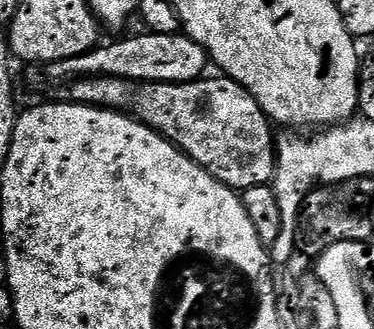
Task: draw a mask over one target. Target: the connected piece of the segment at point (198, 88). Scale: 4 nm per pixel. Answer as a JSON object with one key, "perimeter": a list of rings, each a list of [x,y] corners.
{"perimeter":[[[216,75],[213,81],[208,80],[137,83],[117,77],[82,77],[67,86],[67,100],[73,105],[114,109],[137,118],[234,190],[271,186],[277,167],[273,122],[268,120],[262,107],[258,107],[256,100],[238,82],[223,75]]]}

